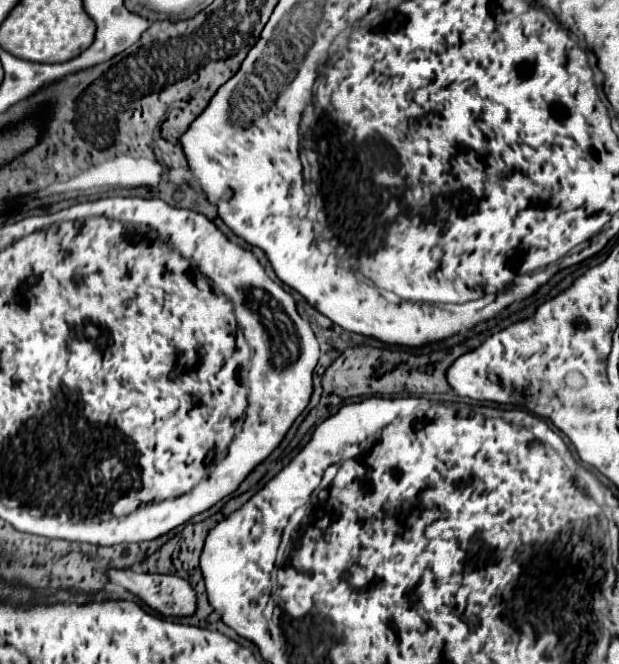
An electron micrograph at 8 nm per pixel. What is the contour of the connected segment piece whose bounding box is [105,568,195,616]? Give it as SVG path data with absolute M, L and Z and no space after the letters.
M109 568L105 576L109 578L109 582L133 592L145 604L165 616L187 616L195 612L195 590L183 578L165 574L143 574L131 568Z

